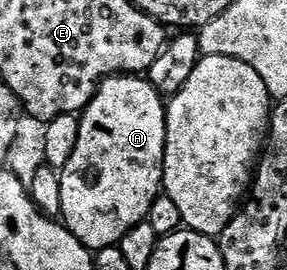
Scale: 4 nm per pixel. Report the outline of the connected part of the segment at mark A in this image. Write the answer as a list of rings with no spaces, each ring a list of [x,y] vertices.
[[[114,75],[108,77],[97,88],[97,94],[91,99],[91,103],[80,114],[81,126],[79,127],[79,143],[75,143],[75,152],[71,154],[71,159],[67,159],[64,169],[60,170],[61,186],[63,187],[63,207],[61,208],[60,220],[66,229],[84,243],[86,249],[96,251],[106,249],[112,245],[120,246],[121,240],[135,226],[148,218],[151,211],[151,203],[159,196],[163,189],[165,180],[165,110],[166,102],[163,95],[157,90],[152,80],[146,79],[141,75]]]

